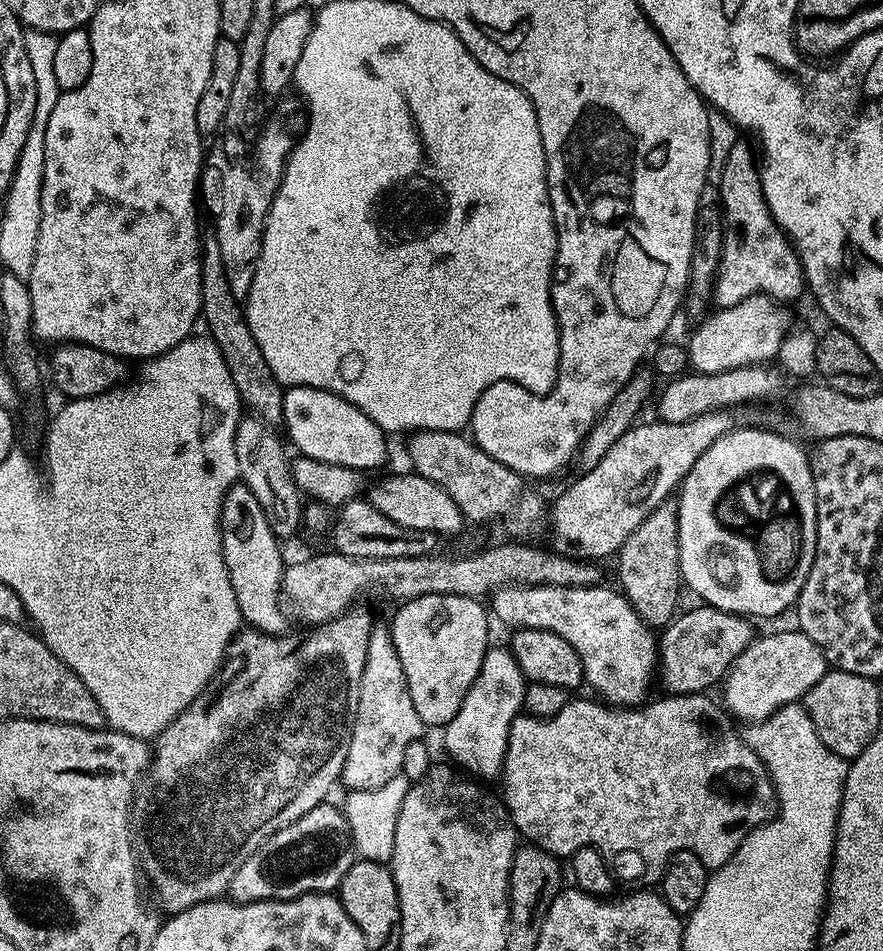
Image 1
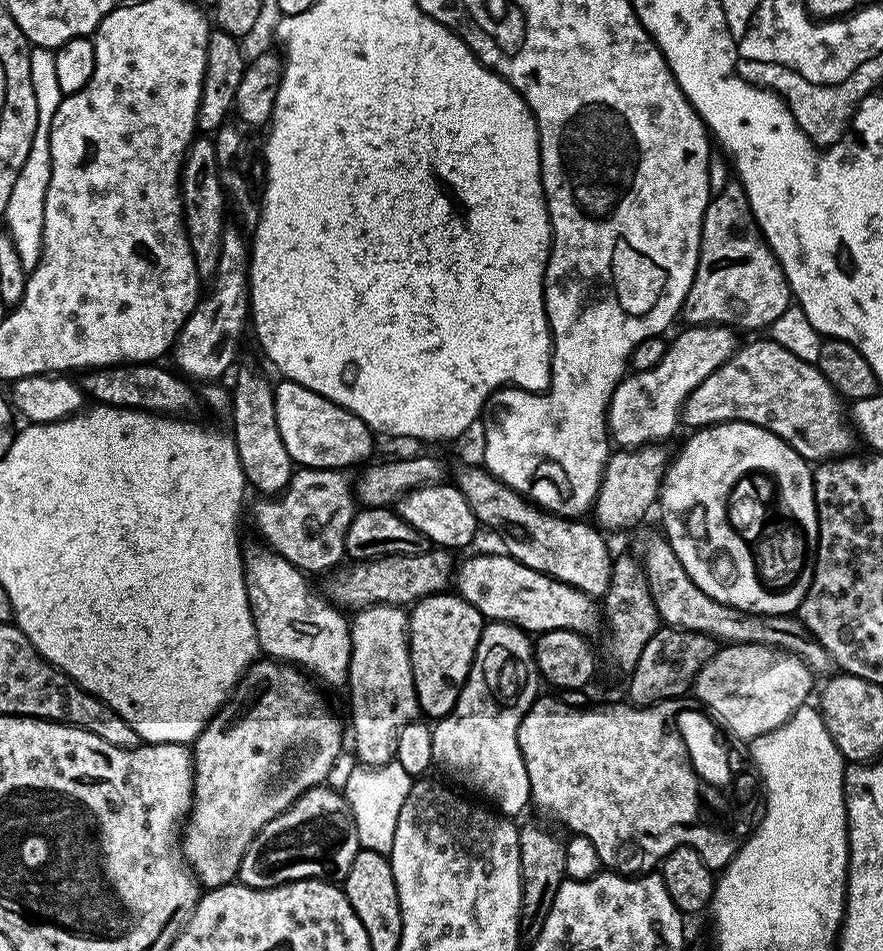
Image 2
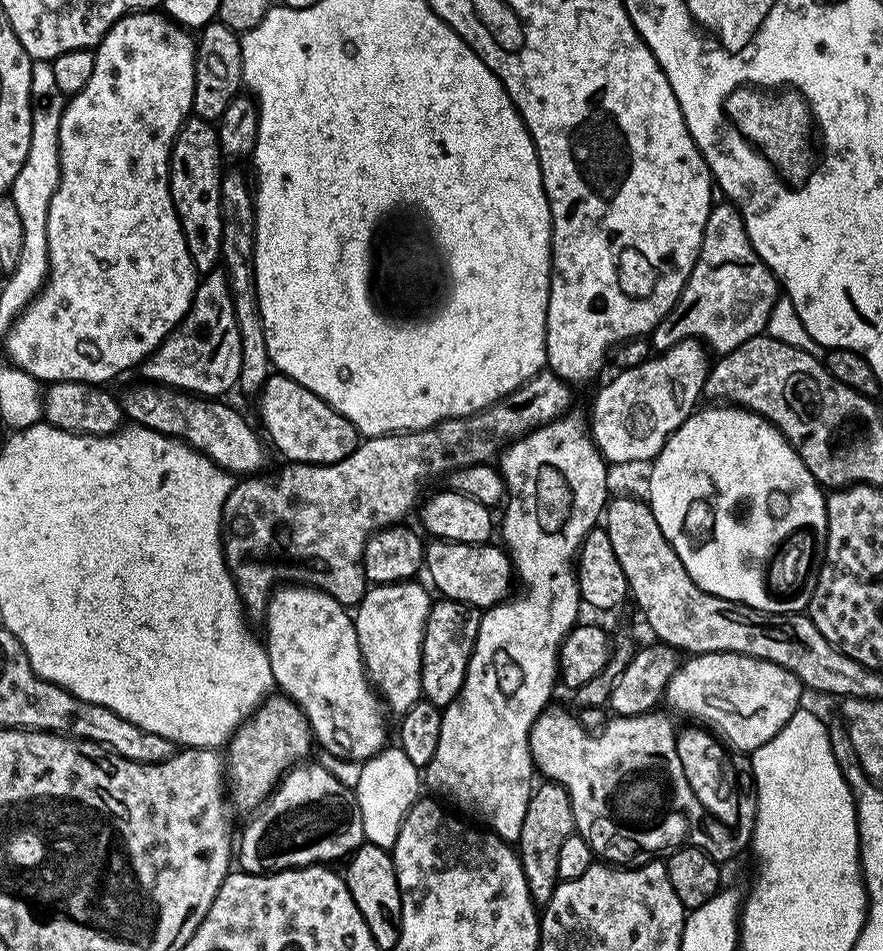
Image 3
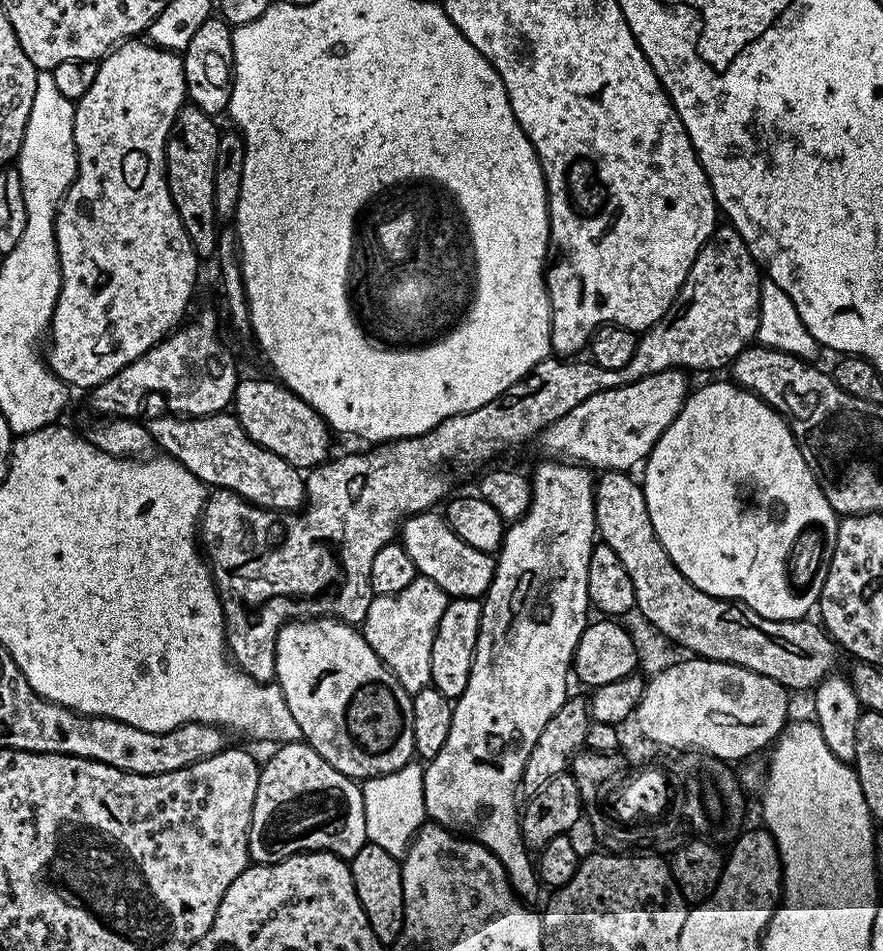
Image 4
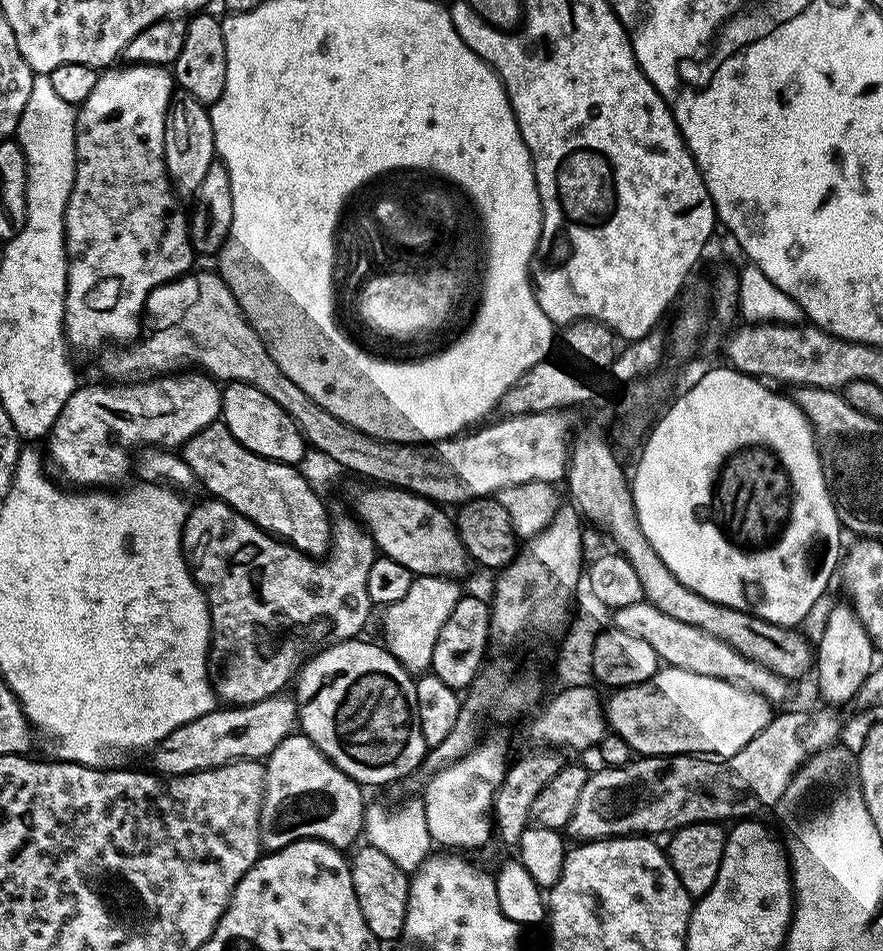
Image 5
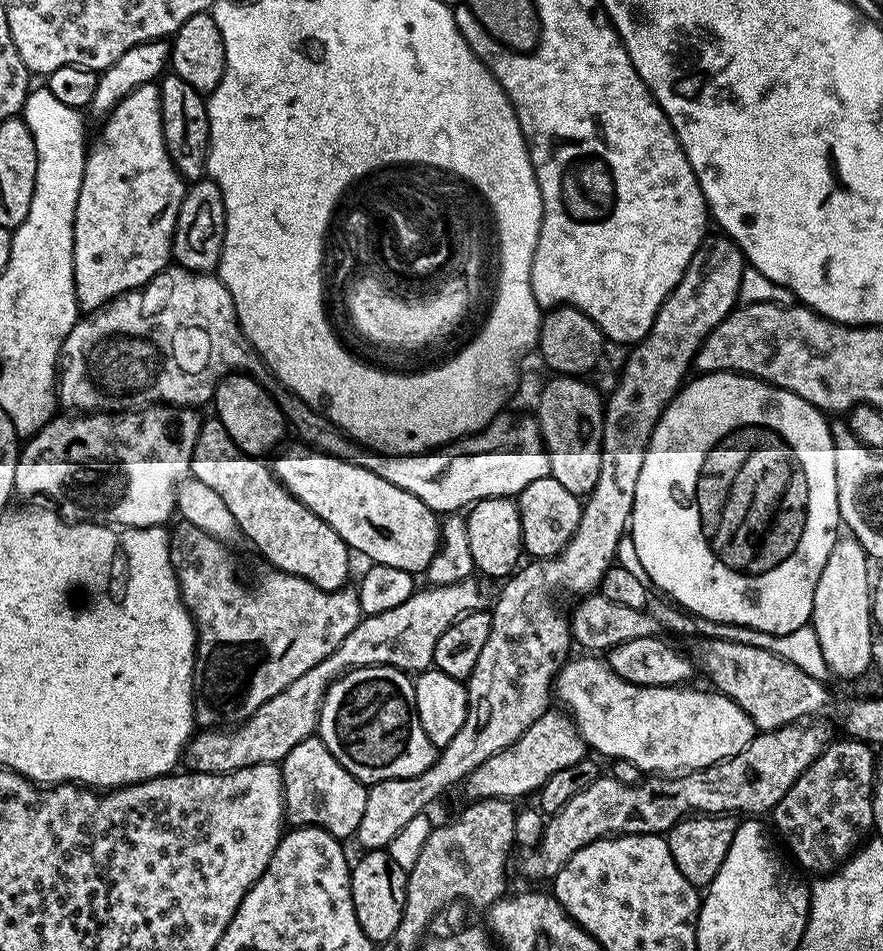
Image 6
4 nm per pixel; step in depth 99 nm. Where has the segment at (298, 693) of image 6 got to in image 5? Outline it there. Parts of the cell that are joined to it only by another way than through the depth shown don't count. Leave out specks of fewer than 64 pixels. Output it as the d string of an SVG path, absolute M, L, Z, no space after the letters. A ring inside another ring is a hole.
M277 694L243 706L217 706L162 738L151 749L153 773L165 778L185 776L195 772L214 770L235 760L263 761L282 742L282 738L293 735L298 724L296 701L287 695Z

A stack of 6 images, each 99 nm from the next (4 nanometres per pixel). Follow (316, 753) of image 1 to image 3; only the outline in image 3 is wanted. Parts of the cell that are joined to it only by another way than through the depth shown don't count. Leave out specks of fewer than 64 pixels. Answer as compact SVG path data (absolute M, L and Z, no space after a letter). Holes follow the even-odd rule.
M283 694L269 695L268 699L236 729L226 745L226 788L230 793L231 807L241 808L245 814L259 808L271 796L272 789L279 784L289 768L309 759L308 751L311 748L314 748L312 728L299 706Z

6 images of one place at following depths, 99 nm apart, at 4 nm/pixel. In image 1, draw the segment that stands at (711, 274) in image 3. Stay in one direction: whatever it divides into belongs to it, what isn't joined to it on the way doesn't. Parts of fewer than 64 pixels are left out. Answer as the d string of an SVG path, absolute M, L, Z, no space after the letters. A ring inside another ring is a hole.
M738 142L730 149L726 157L726 170L718 185L722 205L722 223L724 225L724 252L720 256L720 265L716 271L716 286L712 289L712 300L717 309L729 308L751 296L769 296L777 302L796 300L805 295L804 267L800 265L800 256L792 246L791 240L776 225L775 218L766 206L766 198L760 185L760 170L754 148L744 142Z

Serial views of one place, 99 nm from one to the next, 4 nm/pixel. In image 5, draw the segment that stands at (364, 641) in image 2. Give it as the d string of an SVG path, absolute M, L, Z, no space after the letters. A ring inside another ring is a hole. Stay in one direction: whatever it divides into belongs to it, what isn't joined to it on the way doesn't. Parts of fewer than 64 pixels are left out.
M446 576L415 577L406 590L406 595L398 598L398 602L387 605L384 612L383 647L408 672L424 674L431 669L434 658L434 642L438 642L438 630L446 626L446 618L450 618L450 610L459 602L462 589L455 579Z

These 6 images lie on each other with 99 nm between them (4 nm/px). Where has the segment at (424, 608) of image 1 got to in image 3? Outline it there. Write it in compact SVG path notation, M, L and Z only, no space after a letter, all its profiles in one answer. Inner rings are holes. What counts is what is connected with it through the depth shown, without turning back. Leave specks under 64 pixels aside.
M437 599L432 605L422 642L422 696L441 710L462 690L468 663L478 638L481 613L457 600Z

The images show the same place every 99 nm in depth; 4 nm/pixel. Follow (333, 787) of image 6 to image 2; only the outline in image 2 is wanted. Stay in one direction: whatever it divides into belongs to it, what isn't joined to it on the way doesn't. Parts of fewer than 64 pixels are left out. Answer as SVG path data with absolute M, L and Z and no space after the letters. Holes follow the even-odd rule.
M329 786L304 792L278 818L266 822L250 842L240 863L239 883L273 888L295 880L343 878L360 852L354 814L339 791Z

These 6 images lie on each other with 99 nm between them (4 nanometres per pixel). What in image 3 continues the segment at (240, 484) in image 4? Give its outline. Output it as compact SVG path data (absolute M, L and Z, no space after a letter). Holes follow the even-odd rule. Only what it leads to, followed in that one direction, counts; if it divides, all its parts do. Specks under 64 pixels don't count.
M139 383L126 389L124 396L119 397L125 417L131 423L158 430L176 440L185 440L194 450L204 453L237 477L248 478L259 473L256 471L264 464L264 448L238 409L223 404L225 401L220 398L194 396L178 388L167 388L165 384Z

